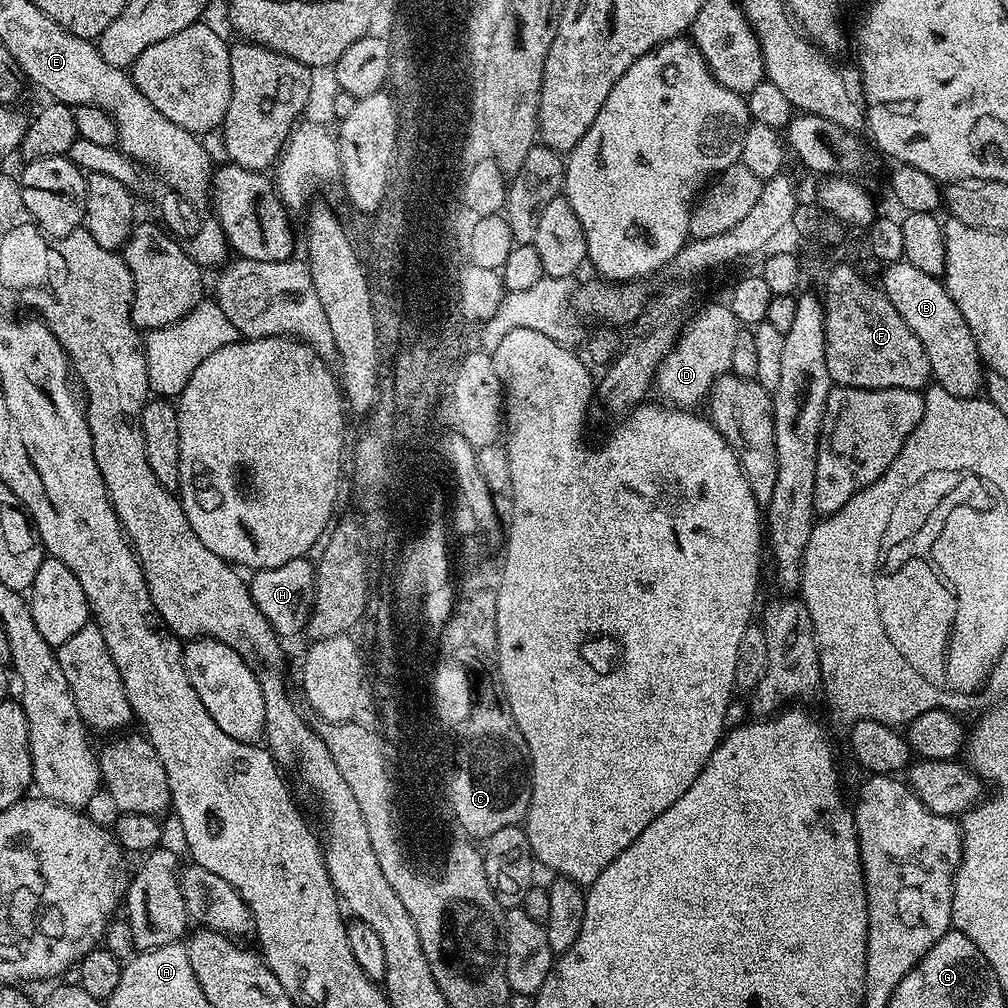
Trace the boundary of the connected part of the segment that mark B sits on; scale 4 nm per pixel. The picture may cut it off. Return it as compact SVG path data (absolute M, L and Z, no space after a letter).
M906 259L883 265L882 271L886 298L890 298L890 306L898 310L902 322L914 330L914 338L922 342L922 350L926 350L926 358L930 362L931 379L946 390L946 394L954 394L958 398L976 396L982 388L980 352L976 348L974 334L970 334L970 326L966 326L966 318L962 318L962 310L954 306L954 298L950 298L944 289L943 279L918 270L918 266Z

